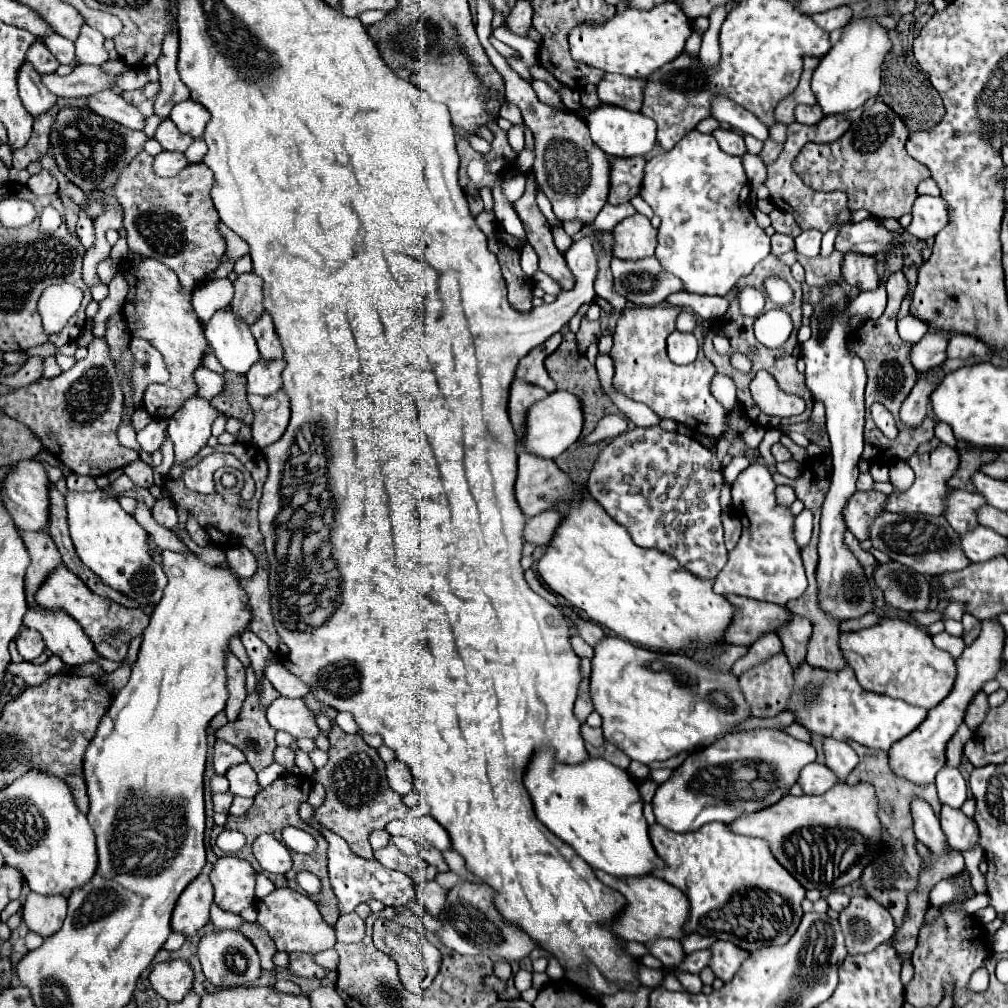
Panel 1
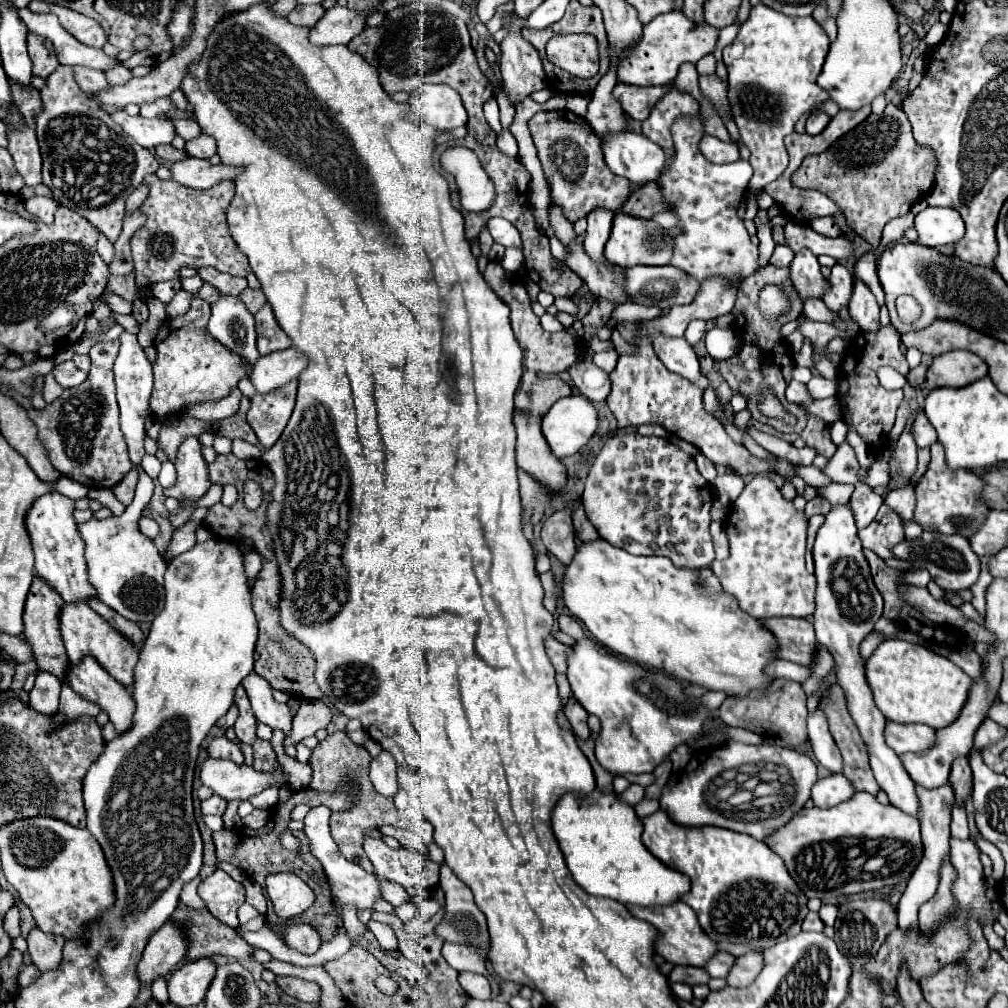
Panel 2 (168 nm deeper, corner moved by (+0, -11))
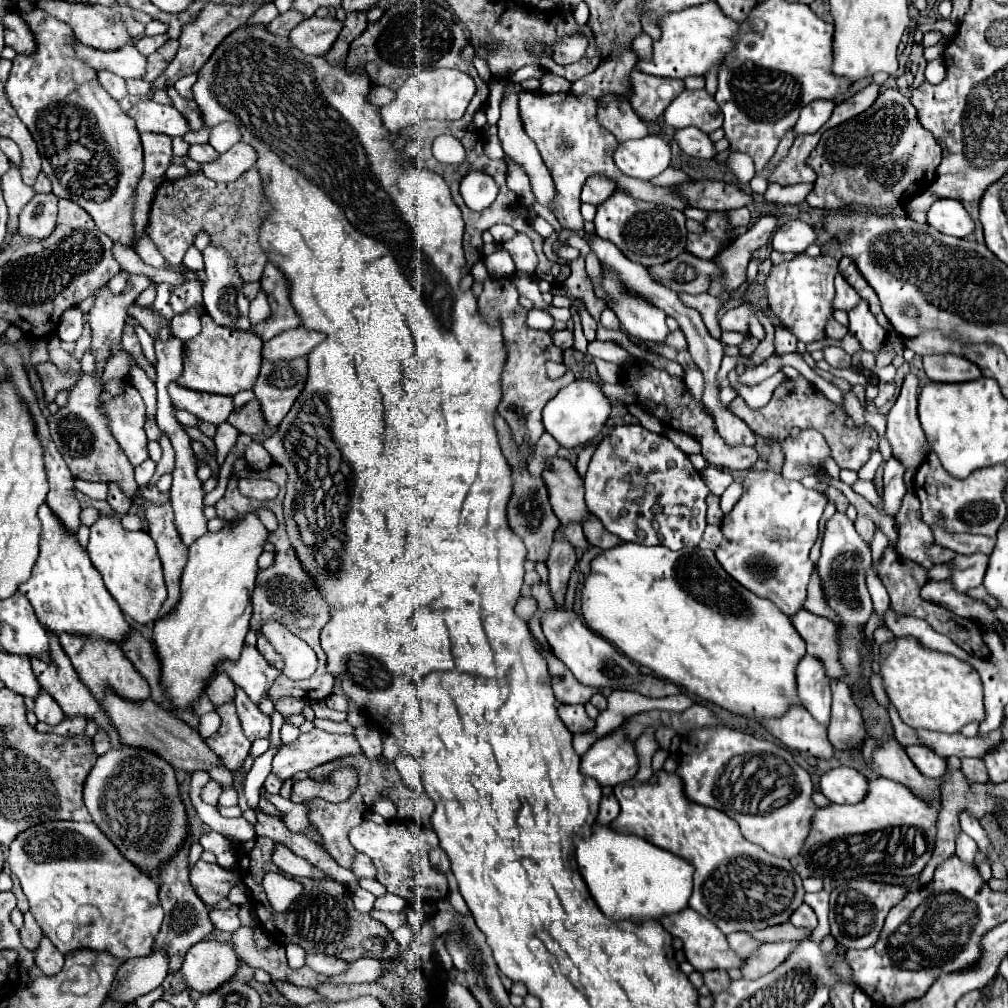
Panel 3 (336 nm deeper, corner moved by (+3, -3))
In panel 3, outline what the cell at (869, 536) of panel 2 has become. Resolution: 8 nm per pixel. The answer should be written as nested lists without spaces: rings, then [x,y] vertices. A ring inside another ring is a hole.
[[[908,493],[902,499],[898,513],[894,515],[898,527],[898,539],[894,543],[894,551],[906,559],[912,559],[924,567],[932,567],[932,561],[926,557],[924,547],[934,541],[930,535],[930,527],[920,519],[920,503],[914,493]],[[918,513],[918,525],[916,525]]]

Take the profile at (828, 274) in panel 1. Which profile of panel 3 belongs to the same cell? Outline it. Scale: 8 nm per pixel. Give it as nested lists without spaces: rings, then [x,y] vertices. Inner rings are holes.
[[[836,273],[836,297],[834,297],[834,309],[850,311],[854,303],[858,303],[860,295],[854,291],[854,287],[842,277],[842,273]]]

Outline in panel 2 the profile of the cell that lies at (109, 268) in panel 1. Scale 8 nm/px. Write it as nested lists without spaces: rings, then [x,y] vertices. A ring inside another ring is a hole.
[[[105,295],[105,299],[107,299],[107,305],[111,307],[111,311],[115,311],[115,313],[119,313],[119,315],[129,315],[131,313],[131,303],[129,301],[125,301],[125,299],[121,299],[121,297],[115,297],[115,295]]]

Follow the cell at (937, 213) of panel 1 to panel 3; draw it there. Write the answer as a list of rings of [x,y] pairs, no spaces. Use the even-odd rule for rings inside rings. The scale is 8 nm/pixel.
[[[954,199],[934,201],[928,209],[928,225],[952,237],[968,237],[974,231],[974,221],[968,211]]]

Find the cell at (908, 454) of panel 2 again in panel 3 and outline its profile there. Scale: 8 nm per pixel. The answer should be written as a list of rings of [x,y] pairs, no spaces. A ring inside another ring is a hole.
[[[890,457],[884,465],[884,509],[888,515],[898,511],[900,501],[906,495],[904,471],[904,465],[896,457]]]

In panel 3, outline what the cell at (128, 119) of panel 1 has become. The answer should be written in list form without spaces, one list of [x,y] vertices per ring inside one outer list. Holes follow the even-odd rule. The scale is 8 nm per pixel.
[[[150,99],[136,103],[128,111],[128,117],[136,121],[140,133],[162,133],[168,137],[176,137],[190,131],[186,119],[178,111],[174,111],[174,107],[160,105]]]

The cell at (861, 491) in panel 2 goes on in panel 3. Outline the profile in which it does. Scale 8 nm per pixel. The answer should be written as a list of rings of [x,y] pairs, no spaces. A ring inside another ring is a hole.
[[[858,515],[856,521],[854,521],[854,527],[856,531],[862,535],[862,539],[866,539],[866,543],[872,541],[872,535],[874,535],[874,523],[868,515]]]

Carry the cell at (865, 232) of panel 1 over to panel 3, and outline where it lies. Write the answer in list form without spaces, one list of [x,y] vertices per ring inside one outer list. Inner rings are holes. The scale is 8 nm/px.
[[[800,219],[782,223],[772,237],[772,247],[782,253],[804,253],[812,243],[816,243],[816,233]]]

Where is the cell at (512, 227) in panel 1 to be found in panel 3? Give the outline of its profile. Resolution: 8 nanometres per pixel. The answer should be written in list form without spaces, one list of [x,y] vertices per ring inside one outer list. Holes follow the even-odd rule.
[[[498,247],[492,255],[484,257],[484,263],[488,267],[488,273],[494,277],[510,277],[516,271],[514,261],[504,247]]]

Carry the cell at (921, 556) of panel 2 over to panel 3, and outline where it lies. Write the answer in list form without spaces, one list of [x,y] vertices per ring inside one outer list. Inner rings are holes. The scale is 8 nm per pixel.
[[[974,553],[974,555],[956,555],[952,561],[948,561],[950,565],[950,581],[954,585],[956,591],[966,593],[970,587],[978,587],[982,585],[986,567],[988,567],[988,555],[982,553]]]

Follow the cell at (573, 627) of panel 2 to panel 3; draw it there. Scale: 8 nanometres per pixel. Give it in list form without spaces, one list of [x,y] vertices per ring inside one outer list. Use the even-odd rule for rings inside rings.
[[[554,543],[550,551],[550,559],[546,561],[550,571],[550,593],[556,607],[562,607],[566,601],[566,589],[570,573],[576,565],[576,551],[568,543]]]

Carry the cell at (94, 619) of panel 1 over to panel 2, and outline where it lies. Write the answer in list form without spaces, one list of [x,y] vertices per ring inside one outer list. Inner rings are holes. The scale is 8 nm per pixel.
[[[73,603],[73,605],[63,605],[61,609],[61,635],[65,641],[67,655],[71,663],[81,661],[83,657],[93,657],[97,663],[121,685],[133,687],[133,669],[139,659],[139,651],[135,645],[131,645],[123,635],[119,635],[105,619],[101,619],[87,603]]]

